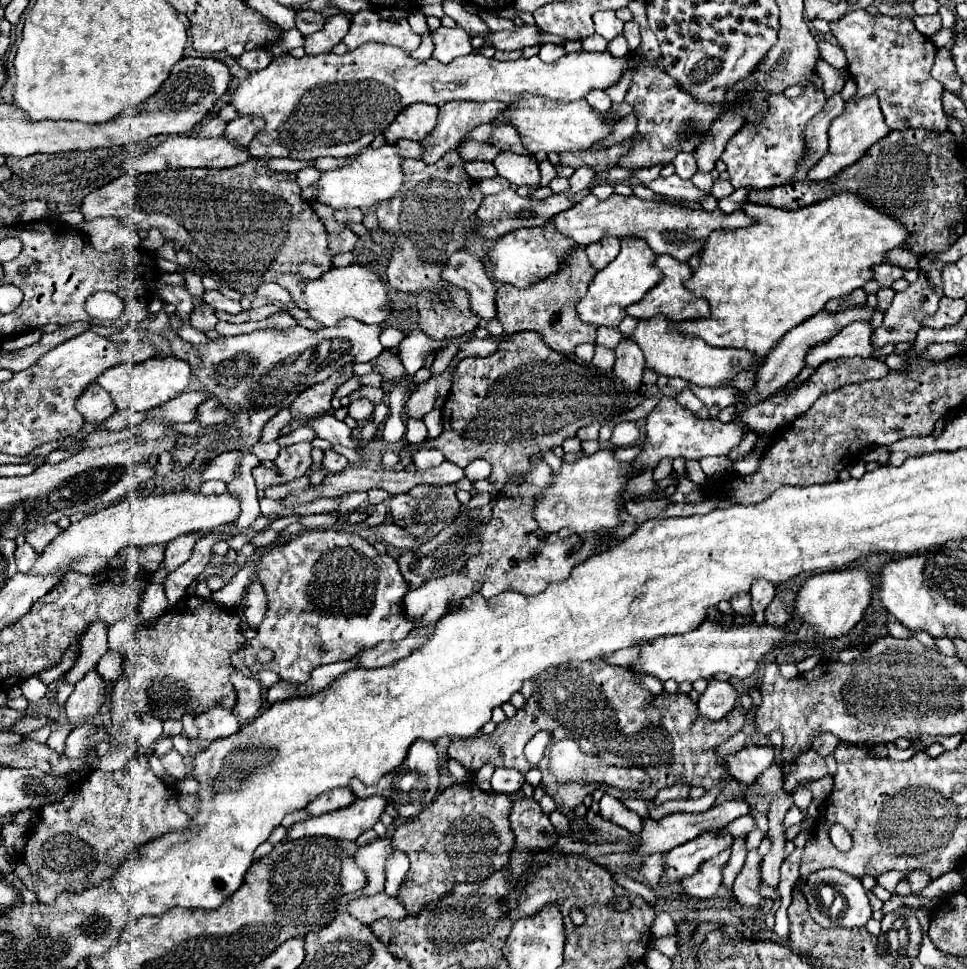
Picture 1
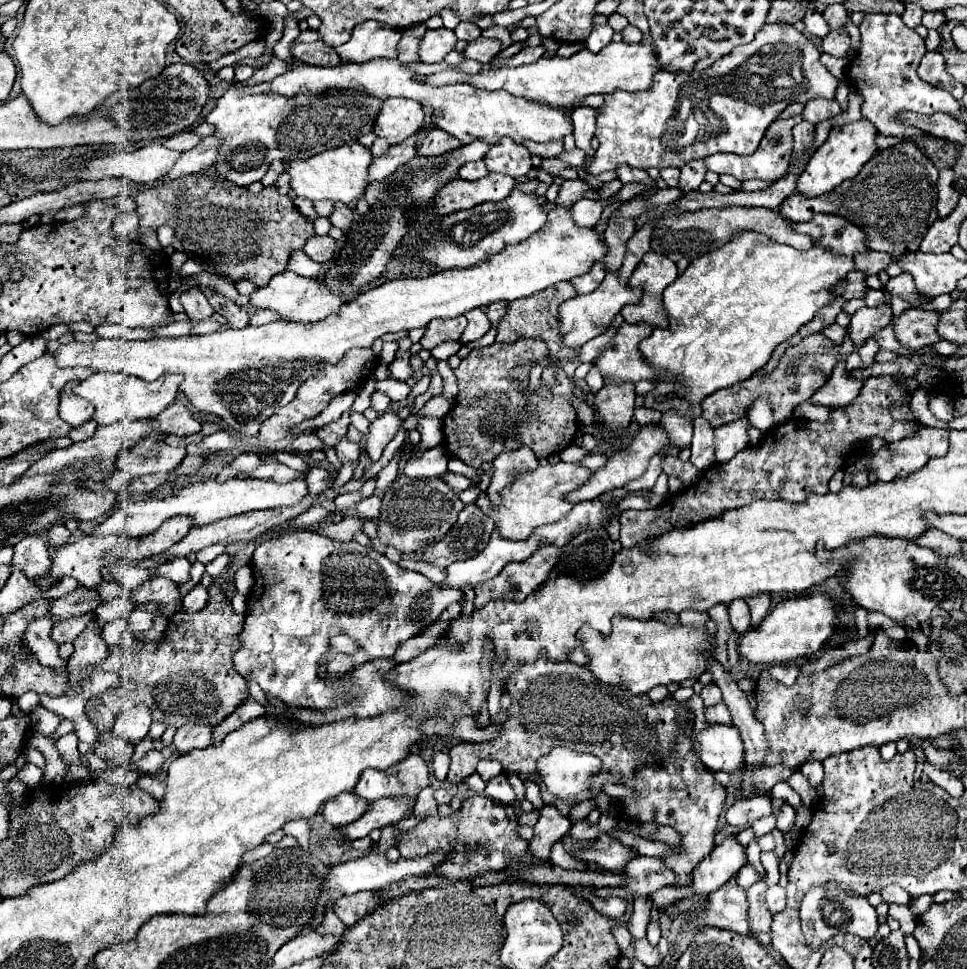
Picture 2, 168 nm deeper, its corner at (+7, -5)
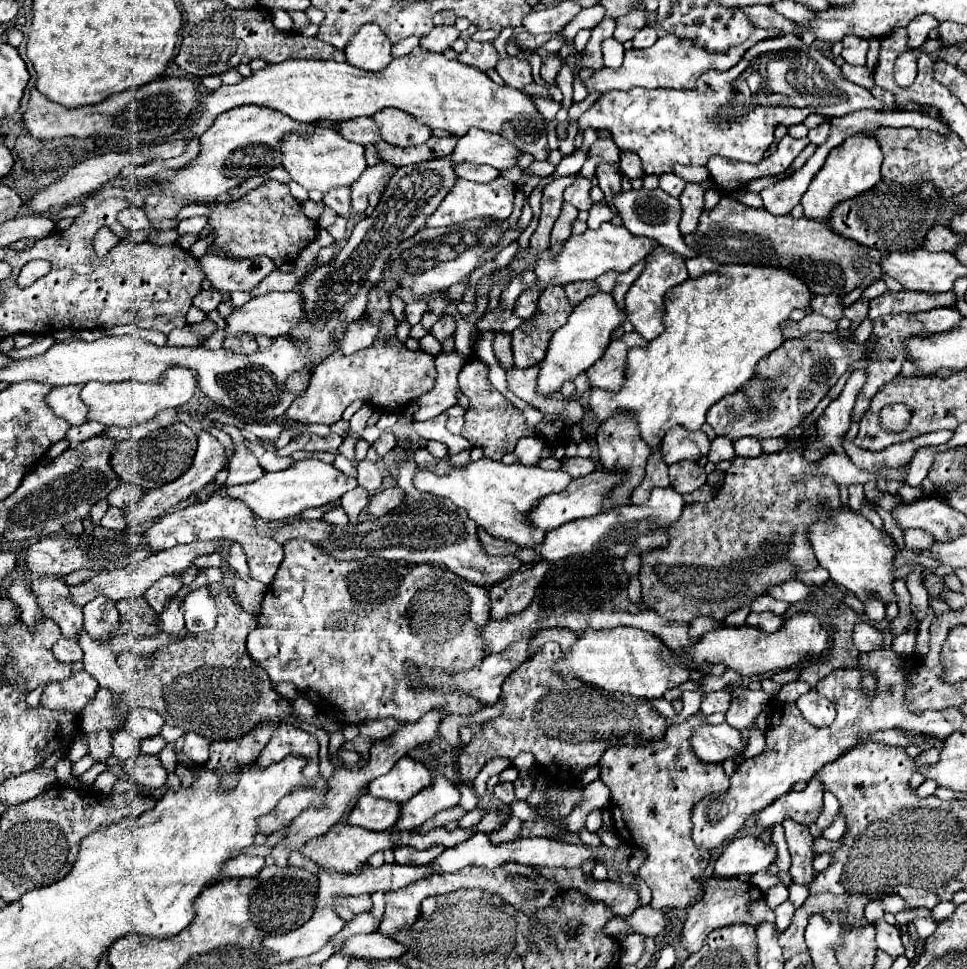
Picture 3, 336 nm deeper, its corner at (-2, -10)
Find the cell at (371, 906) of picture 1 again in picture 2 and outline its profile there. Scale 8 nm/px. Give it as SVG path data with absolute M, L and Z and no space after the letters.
M357 892L353 896L343 896L333 904L335 914L341 918L341 922L349 928L353 924L357 924L361 918L365 918L365 914L373 912L375 900L371 892Z

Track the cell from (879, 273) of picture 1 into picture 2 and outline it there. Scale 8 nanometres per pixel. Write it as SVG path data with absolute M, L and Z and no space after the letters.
M857 270L847 274L835 288L833 294L837 298L845 298L845 300L853 300L853 298L861 298L865 294L867 286L865 286L865 274L859 274Z

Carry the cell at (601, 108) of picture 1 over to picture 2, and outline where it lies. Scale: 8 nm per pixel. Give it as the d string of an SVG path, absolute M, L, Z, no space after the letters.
M575 108L573 110L573 136L575 146L587 154L587 160L583 166L589 166L591 158L595 156L595 150L591 148L591 138L595 136L595 108Z

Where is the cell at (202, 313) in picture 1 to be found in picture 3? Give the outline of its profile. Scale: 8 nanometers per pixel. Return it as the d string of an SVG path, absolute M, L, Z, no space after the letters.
M208 289L208 291L200 291L200 293L194 297L192 305L198 307L200 311L204 311L204 313L210 313L210 311L214 311L214 309L218 307L220 301L222 301L220 291L216 291L216 289Z

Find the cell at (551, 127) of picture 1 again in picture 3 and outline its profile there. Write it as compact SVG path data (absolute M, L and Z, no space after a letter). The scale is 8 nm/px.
M420 45L412 49L412 53L394 59L378 73L336 61L282 61L278 65L268 65L242 79L242 83L222 85L218 91L204 97L202 115L194 121L190 135L202 135L220 113L248 103L282 111L302 123L316 119L346 121L354 117L372 117L386 107L394 107L414 115L432 129L444 129L456 137L466 135L470 127L500 133L504 123L524 117L546 121L530 95L508 85L496 85L486 73L458 61L448 61L444 55L422 51Z

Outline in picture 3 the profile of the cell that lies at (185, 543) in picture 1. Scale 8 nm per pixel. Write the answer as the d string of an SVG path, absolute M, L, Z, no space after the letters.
M172 597L164 611L158 615L160 623L162 623L162 631L164 633L178 633L182 627L184 627L184 601L182 599L176 599Z

